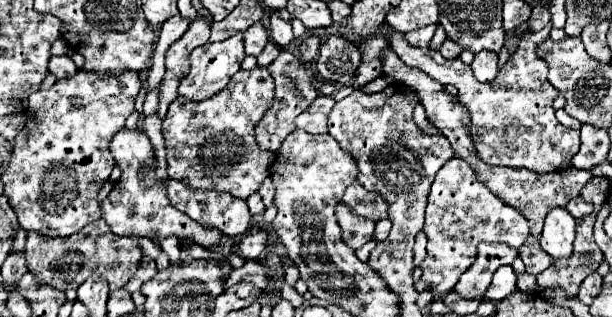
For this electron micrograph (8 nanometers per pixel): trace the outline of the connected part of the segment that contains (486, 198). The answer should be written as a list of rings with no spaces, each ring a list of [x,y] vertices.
[[[450,159],[436,175],[426,207],[424,233],[428,237],[428,255],[422,261],[422,279],[430,283],[434,297],[444,297],[454,289],[460,275],[476,261],[476,245],[482,241],[508,243],[520,249],[528,237],[528,221],[516,209],[508,207],[488,191],[462,159]]]

